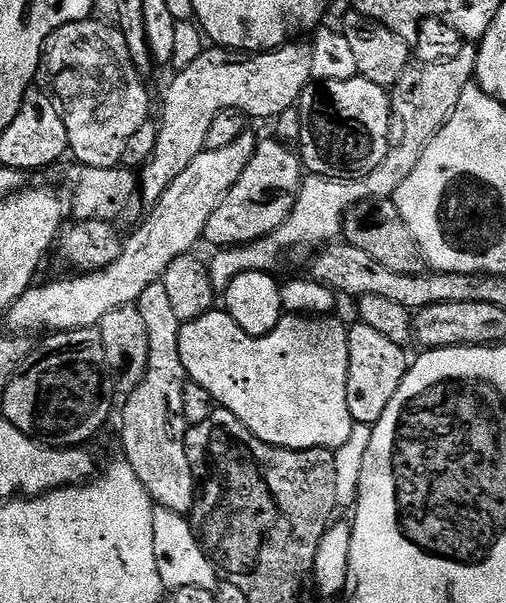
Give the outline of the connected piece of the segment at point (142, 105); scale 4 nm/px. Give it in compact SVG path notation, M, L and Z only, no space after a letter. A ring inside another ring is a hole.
M95 21L65 24L49 35L37 82L54 98L65 120L70 157L75 157L79 166L114 170L120 165L129 136L149 121L151 94L143 83L144 75L129 56L118 25Z

